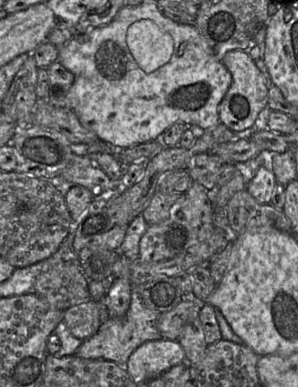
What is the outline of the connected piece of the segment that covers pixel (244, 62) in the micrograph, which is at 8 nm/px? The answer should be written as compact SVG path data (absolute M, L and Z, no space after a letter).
M243 50L228 51L220 62L230 72L232 83L219 104L219 120L234 132L250 130L270 110L268 107L268 88L265 79L257 68L255 61Z

